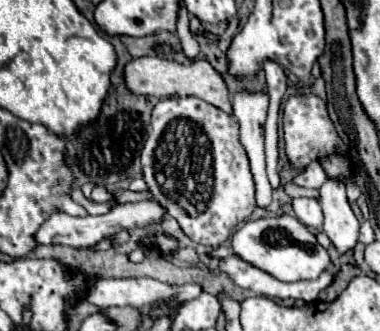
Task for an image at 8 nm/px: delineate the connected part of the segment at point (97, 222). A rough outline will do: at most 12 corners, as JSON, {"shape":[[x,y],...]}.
{"shape":[[156,200],[118,204],[104,216],[56,210],[38,244],[92,248],[122,230],[160,224]]}

